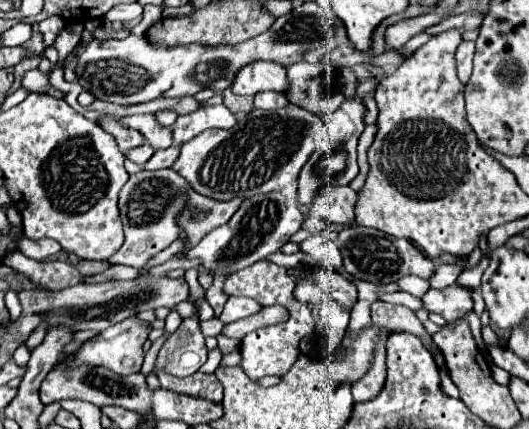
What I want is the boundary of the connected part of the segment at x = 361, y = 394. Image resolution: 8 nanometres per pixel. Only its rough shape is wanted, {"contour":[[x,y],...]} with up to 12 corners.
{"contour":[[377,342],[369,372],[353,384],[353,402],[373,400],[385,384],[383,350]]}

